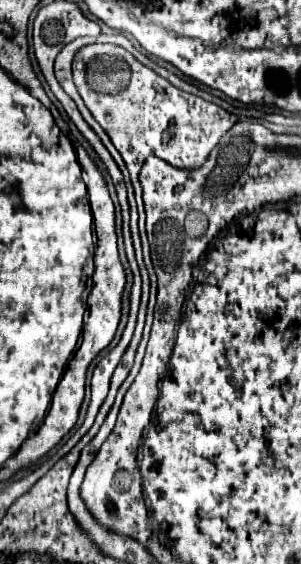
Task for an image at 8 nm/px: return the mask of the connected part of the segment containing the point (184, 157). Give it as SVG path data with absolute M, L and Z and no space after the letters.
M114 44L80 48L72 62L72 74L78 94L122 154L134 184L148 156L158 156L180 170L200 168L220 138L238 122L238 116L178 90L166 78L140 64L128 50Z

